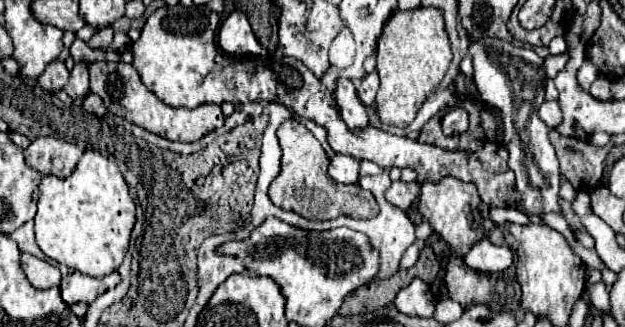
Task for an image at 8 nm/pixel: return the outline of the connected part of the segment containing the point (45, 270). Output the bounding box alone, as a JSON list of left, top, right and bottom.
[20,254,61,288]

